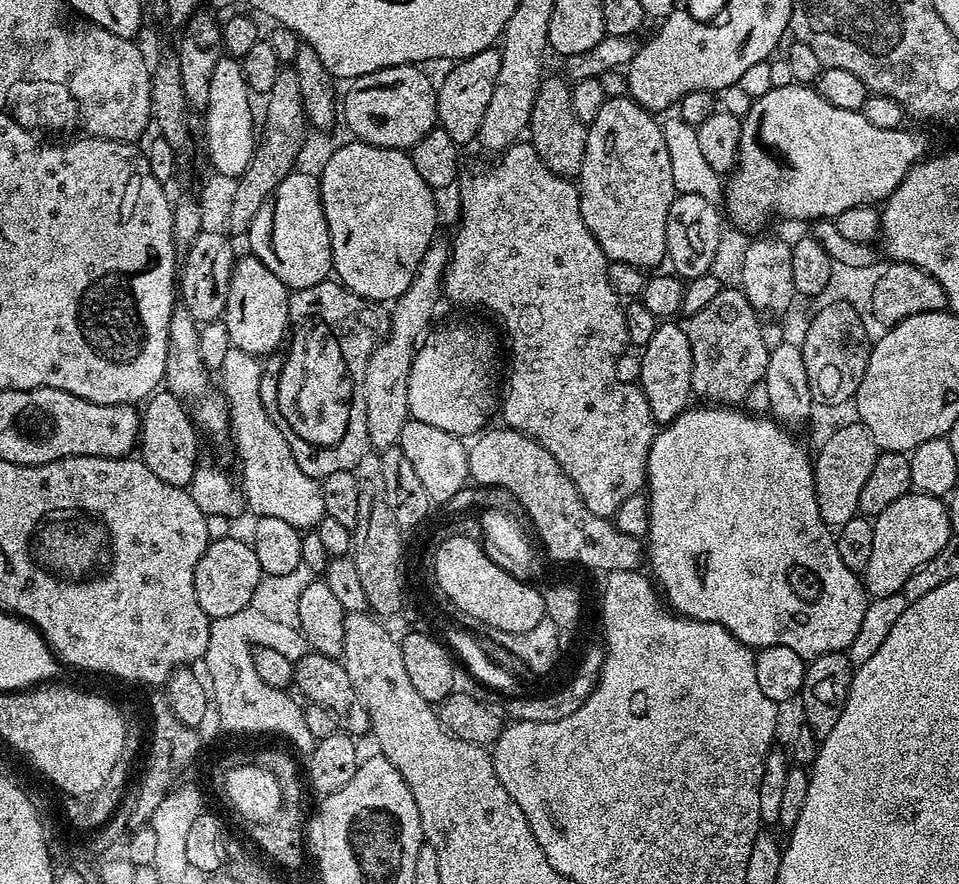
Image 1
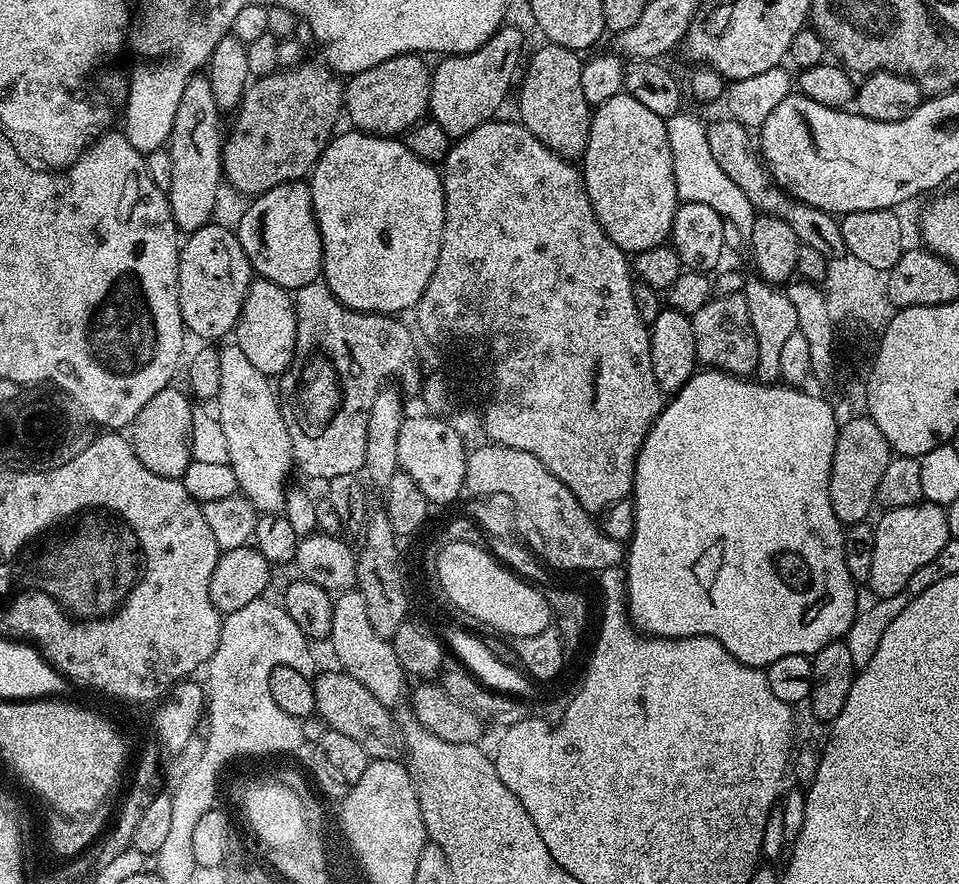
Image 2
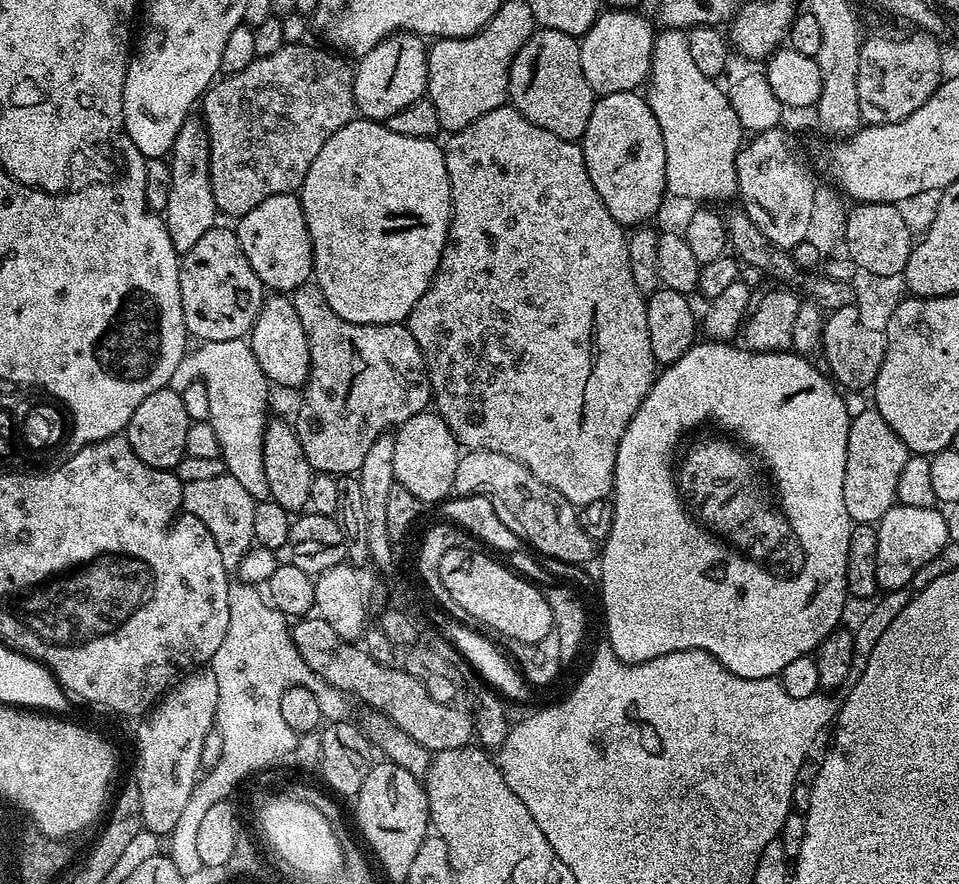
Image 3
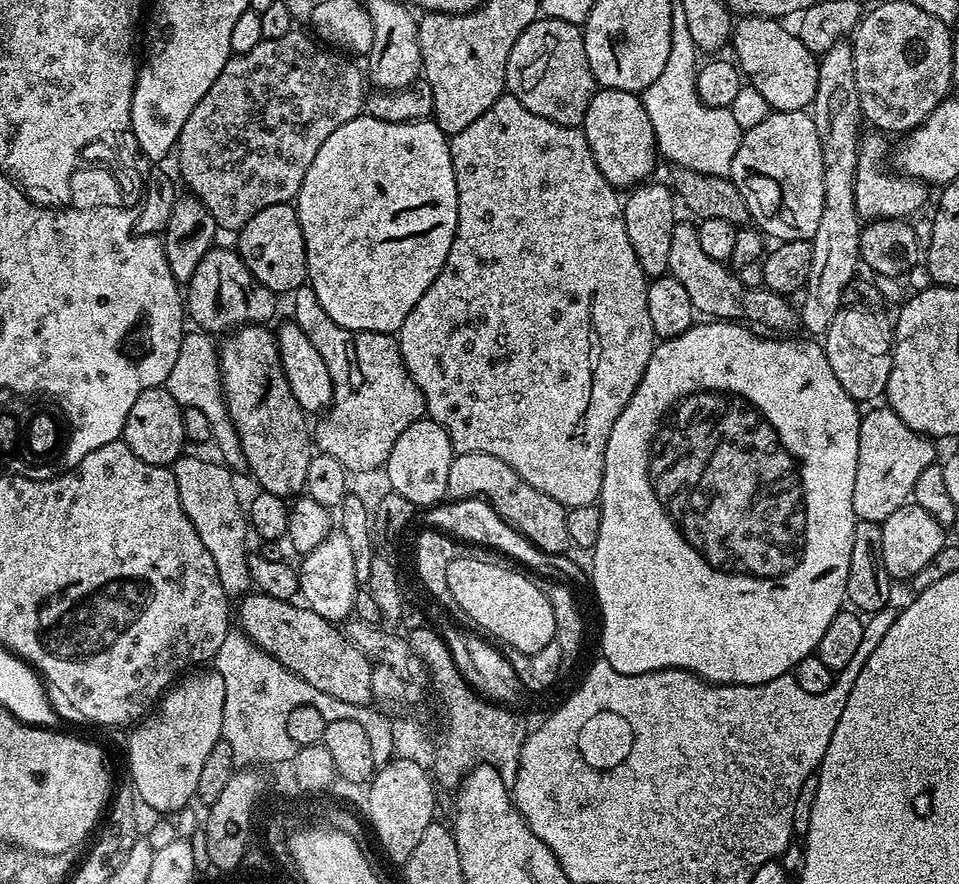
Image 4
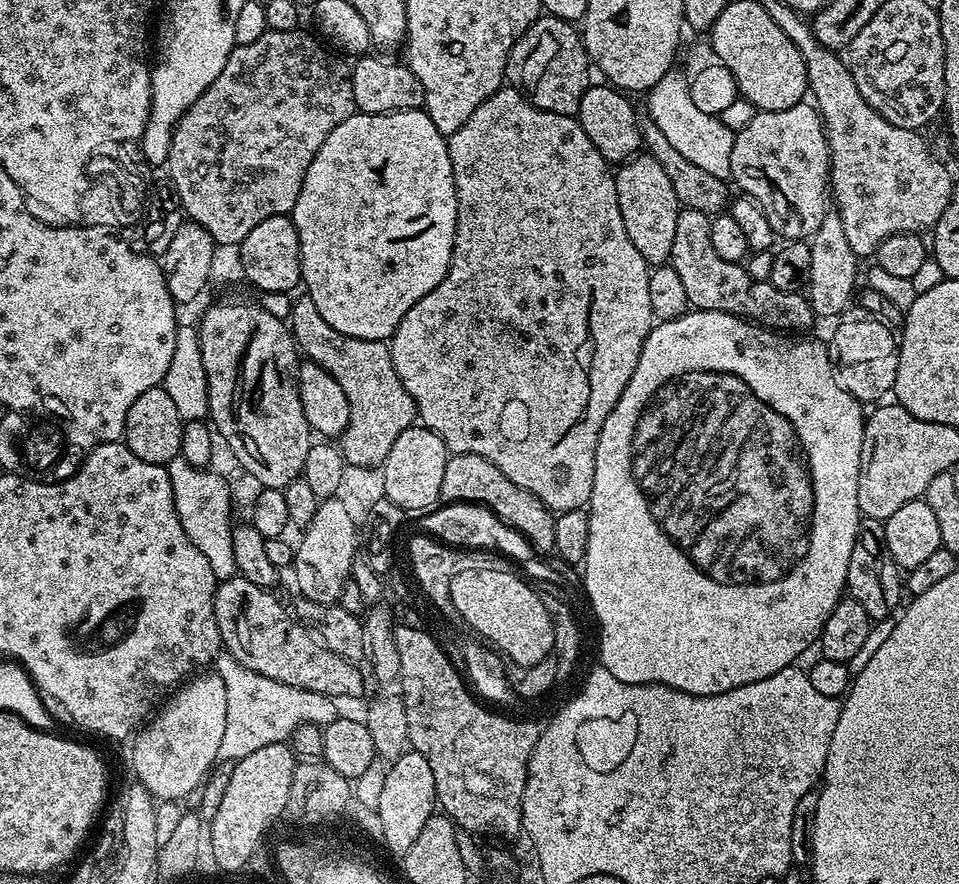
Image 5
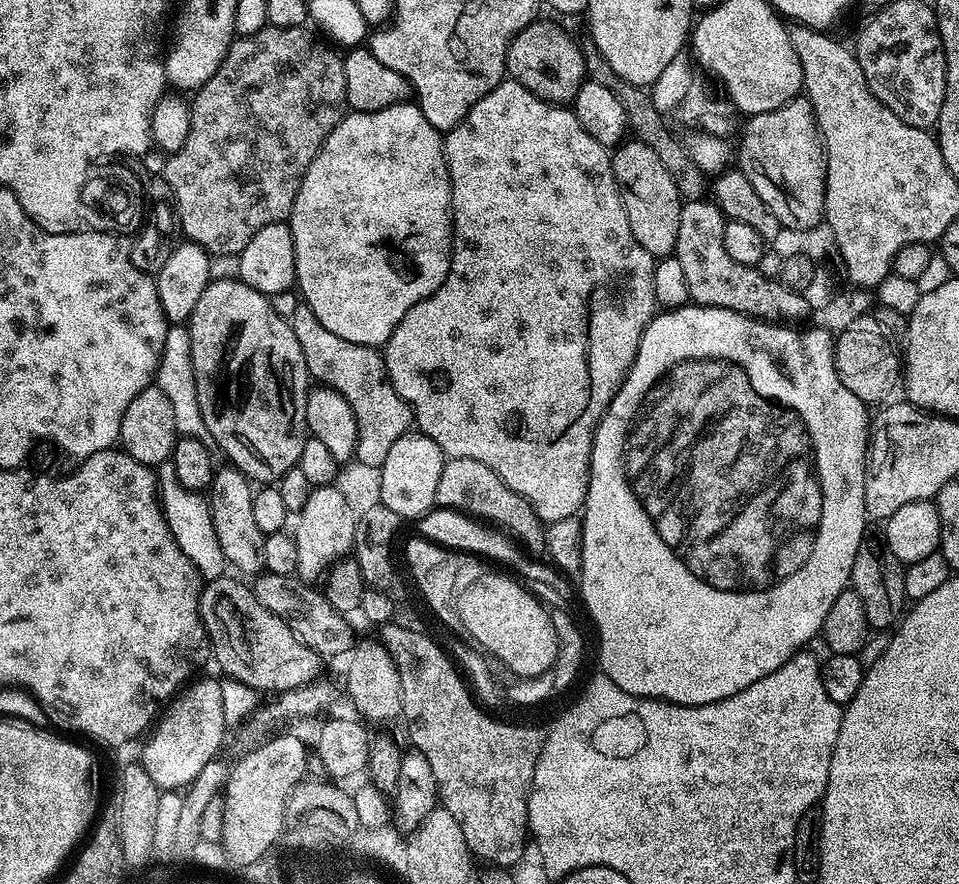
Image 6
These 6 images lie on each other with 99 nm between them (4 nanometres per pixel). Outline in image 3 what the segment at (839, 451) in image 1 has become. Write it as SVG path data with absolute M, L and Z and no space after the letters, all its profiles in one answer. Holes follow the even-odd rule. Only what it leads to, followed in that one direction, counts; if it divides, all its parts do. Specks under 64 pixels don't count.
M875 406L849 419L842 502L846 502L846 514L850 514L853 524L875 525L897 503L898 474L902 474L909 455L902 438L890 430L886 418L882 418Z

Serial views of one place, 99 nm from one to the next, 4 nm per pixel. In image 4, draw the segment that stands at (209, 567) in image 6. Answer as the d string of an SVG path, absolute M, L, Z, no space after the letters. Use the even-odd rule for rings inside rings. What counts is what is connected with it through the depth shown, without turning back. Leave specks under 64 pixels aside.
M181 455L180 459L171 465L171 470L176 475L184 515L190 518L194 530L198 530L198 538L202 538L206 550L210 550L218 566L218 578L224 591L229 594L247 593L252 584L252 575L248 573L250 525L242 507L242 500L240 504L239 498L236 497L233 473L223 463L211 464L208 460L199 460L196 456L188 455Z

